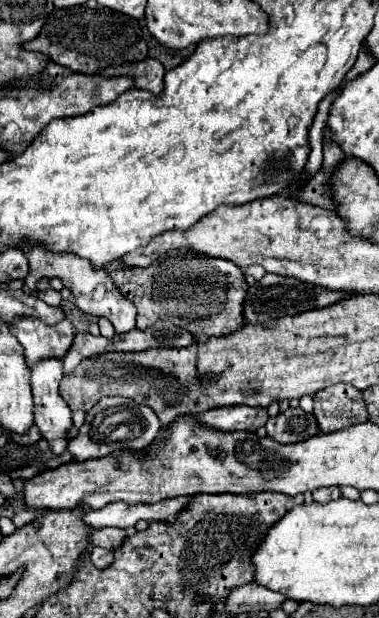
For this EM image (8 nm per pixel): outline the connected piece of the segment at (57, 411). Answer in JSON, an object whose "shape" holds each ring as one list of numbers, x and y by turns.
{"shape":[[46,360,44,364,36,364,32,368,32,394,34,394,34,424,40,428,40,434,48,440,50,450,54,456,60,456,68,448,68,430,72,428,72,412,68,404,58,394,58,386,62,380,62,362,60,360]]}

